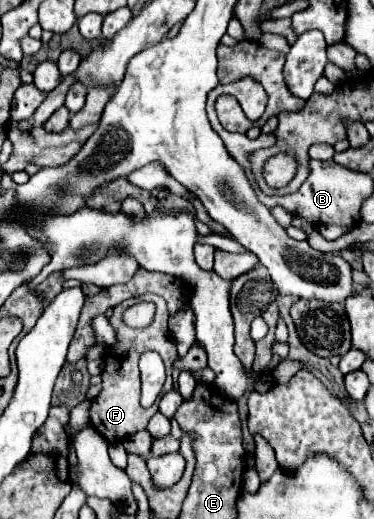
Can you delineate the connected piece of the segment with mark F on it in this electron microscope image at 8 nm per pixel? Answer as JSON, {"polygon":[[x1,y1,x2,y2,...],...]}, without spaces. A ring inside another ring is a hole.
{"polygon":[[144,294,138,298,130,298,113,309,113,316,109,318,109,324,113,326,113,330,117,332,117,342,113,346,107,348,107,354,103,354,103,362,105,368,101,372,101,392,95,400,91,400,91,422,93,428,107,440,107,442,117,442,117,440,125,440,127,436,131,436,131,432,139,432,147,428,147,422,151,420,151,416,157,412,159,406,159,398,155,400,155,404,151,408,143,408,139,404,141,398,141,376,139,376,139,356,143,350,157,350,165,362,167,368,167,382,163,386,161,396,173,388,173,380,171,380,171,368,173,362,179,358,177,354,177,344,173,342,173,338,169,338,169,312,167,312,167,304,165,300,157,294],[135,300,155,302,157,310,155,310,155,322,151,328,145,330,129,330,123,324,123,312,135,304]]}

